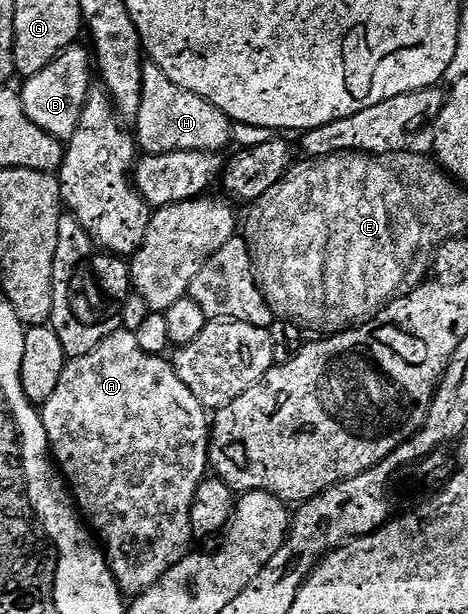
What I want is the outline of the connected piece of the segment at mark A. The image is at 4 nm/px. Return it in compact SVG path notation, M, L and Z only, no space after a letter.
M124 329L117 330L111 336L103 339L91 352L87 352L78 358L69 358L63 368L63 376L59 376L59 388L55 388L55 392L51 392L49 399L40 407L41 419L49 437L51 457L67 483L78 511L84 515L88 525L98 535L101 533L105 537L103 550L107 555L109 569L112 571L119 589L127 596L136 596L154 587L173 565L177 565L184 558L189 557L191 553L189 545L195 542L192 530L193 501L195 500L196 490L207 477L207 471L211 466L209 460L210 415L207 413L205 405L193 395L191 388L179 378L172 361L166 360L164 362L165 360L164 357L145 352L139 346L136 333Z

